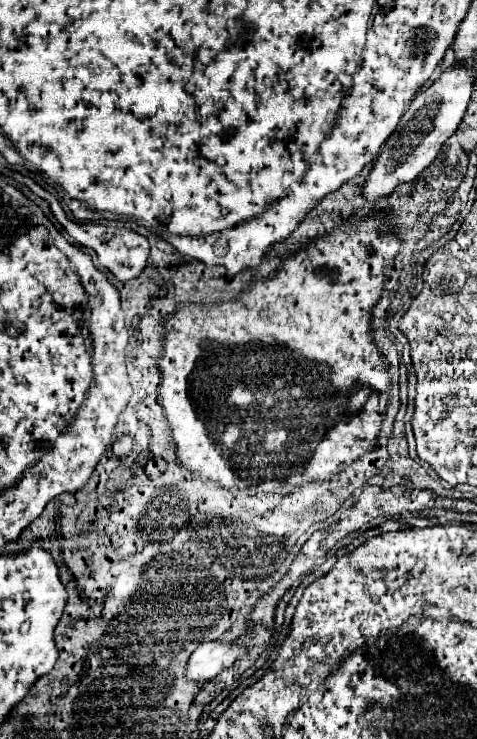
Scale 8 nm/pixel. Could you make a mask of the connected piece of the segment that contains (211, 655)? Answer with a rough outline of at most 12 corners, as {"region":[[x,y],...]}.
{"region":[[222,641],[196,647],[186,665],[188,681],[210,681],[246,653]]}

